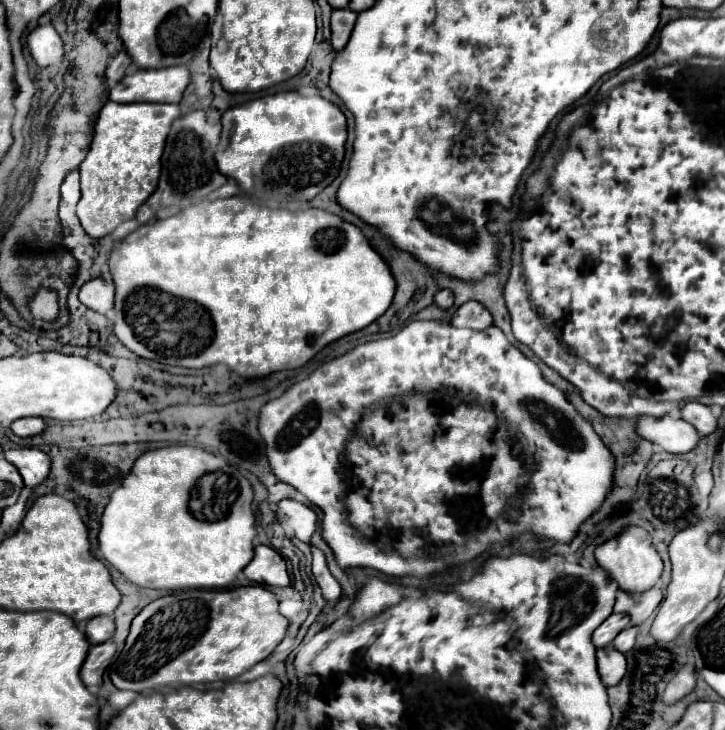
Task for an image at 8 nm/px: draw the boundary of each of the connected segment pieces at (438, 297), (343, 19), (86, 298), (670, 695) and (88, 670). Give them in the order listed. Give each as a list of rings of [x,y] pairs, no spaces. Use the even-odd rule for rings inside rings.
[[[438,290],[438,292],[434,294],[434,304],[436,304],[438,308],[442,308],[442,310],[448,310],[448,308],[454,304],[452,292],[450,292],[450,290]]]
[[[340,8],[340,10],[332,10],[332,18],[330,18],[330,28],[332,28],[332,48],[336,52],[340,52],[348,38],[350,38],[350,32],[354,28],[354,22],[356,22],[356,12],[352,12],[350,8]]]
[[[92,278],[84,282],[78,292],[78,298],[84,306],[104,314],[114,308],[114,284],[104,278]]]
[[[682,666],[678,670],[678,674],[668,682],[666,690],[664,690],[664,702],[672,704],[680,698],[684,698],[686,694],[690,694],[696,686],[696,668],[694,666]]]
[[[112,640],[90,646],[88,656],[82,664],[80,678],[86,686],[100,686],[102,684],[102,674],[111,666],[117,652],[116,644]]]

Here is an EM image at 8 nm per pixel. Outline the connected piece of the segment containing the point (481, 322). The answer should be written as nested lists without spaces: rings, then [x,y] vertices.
[[[466,302],[452,314],[450,320],[456,328],[472,328],[472,330],[484,330],[492,326],[492,316],[480,302]]]

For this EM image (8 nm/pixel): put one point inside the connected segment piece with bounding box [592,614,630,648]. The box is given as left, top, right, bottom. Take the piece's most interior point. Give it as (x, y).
(616, 623)

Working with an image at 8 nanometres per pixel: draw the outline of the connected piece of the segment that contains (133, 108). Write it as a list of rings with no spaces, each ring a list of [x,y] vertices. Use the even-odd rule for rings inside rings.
[[[108,102],[94,126],[94,140],[88,156],[80,164],[82,198],[76,214],[84,232],[92,238],[104,238],[126,220],[132,220],[138,206],[156,190],[160,178],[160,158],[170,132],[170,122],[180,116],[178,104],[118,104]]]

